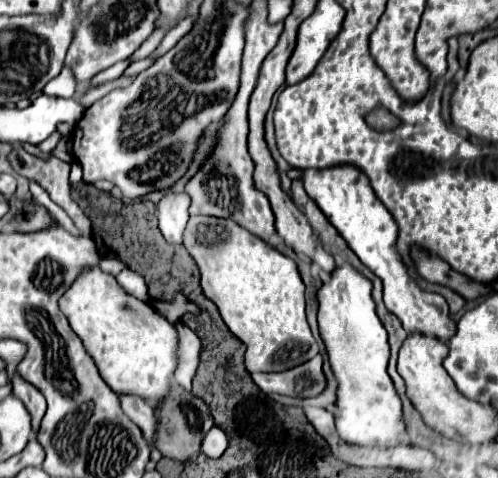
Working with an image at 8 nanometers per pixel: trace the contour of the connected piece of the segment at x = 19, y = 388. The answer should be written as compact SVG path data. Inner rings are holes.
M17 372L13 374L13 394L25 404L25 408L29 410L31 418L33 418L33 430L37 432L39 430L39 422L47 410L47 402L45 402L45 396L31 384L27 382L25 378L21 378Z

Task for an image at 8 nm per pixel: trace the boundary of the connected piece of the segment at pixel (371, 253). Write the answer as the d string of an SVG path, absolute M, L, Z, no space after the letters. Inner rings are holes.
M335 166L327 170L305 170L303 178L307 194L317 202L321 212L345 238L349 248L359 256L359 260L383 280L383 300L385 306L401 320L407 334L431 334L439 340L449 340L455 332L455 322L449 318L449 308L443 296L425 292L413 280L409 266L397 250L397 222L389 210L379 202L369 180L355 166Z

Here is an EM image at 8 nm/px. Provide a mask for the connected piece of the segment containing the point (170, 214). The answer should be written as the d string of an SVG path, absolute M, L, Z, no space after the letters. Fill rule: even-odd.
M167 192L167 196L157 204L159 230L169 244L183 244L183 232L189 222L189 202L187 194Z

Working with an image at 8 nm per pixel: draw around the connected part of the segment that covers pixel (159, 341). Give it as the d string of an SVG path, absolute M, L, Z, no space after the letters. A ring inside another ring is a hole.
M103 272L81 274L59 300L59 308L67 316L73 332L83 340L101 378L113 392L121 396L139 396L155 408L163 404L179 366L179 338L173 324L169 324L147 302L129 296L117 284L115 276Z

